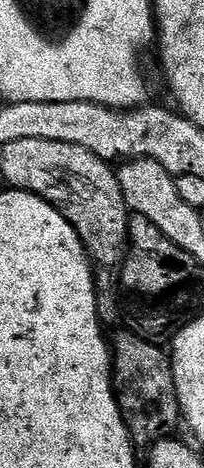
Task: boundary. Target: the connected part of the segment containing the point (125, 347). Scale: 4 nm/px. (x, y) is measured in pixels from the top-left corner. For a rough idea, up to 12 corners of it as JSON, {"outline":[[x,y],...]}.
{"outline":[[112,343],[112,388],[131,440],[159,443],[180,423],[162,349]]}

